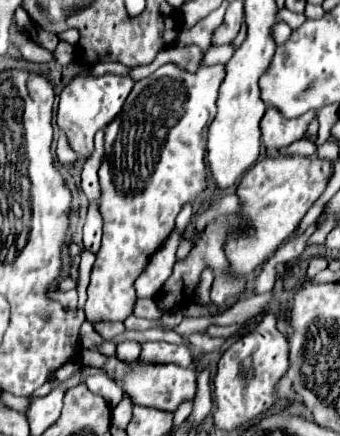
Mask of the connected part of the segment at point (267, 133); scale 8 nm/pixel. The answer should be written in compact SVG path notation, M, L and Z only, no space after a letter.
M274 107L266 109L262 123L260 123L262 143L266 145L266 149L288 147L290 143L304 137L314 115L316 115L316 111L308 111L296 119L286 119L284 115L280 115L278 109L274 109Z

